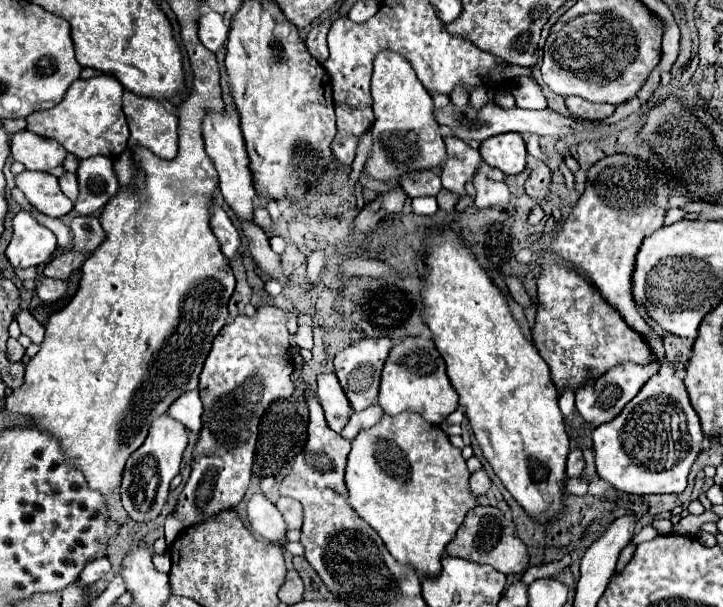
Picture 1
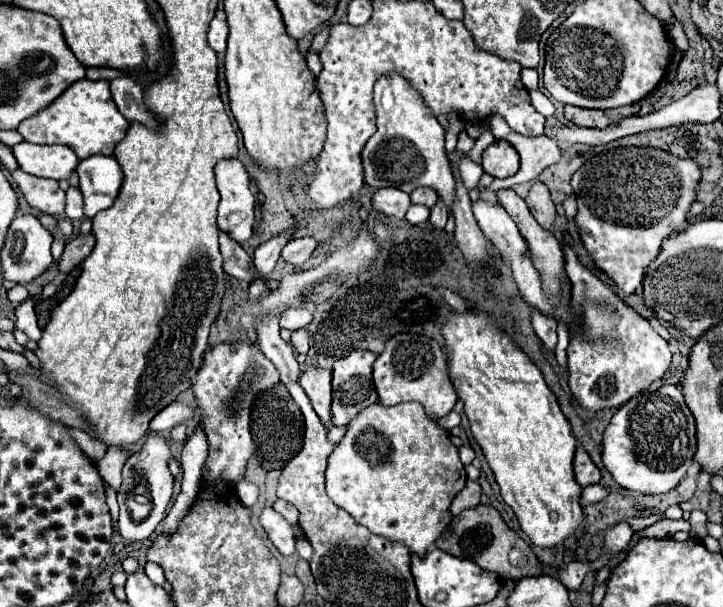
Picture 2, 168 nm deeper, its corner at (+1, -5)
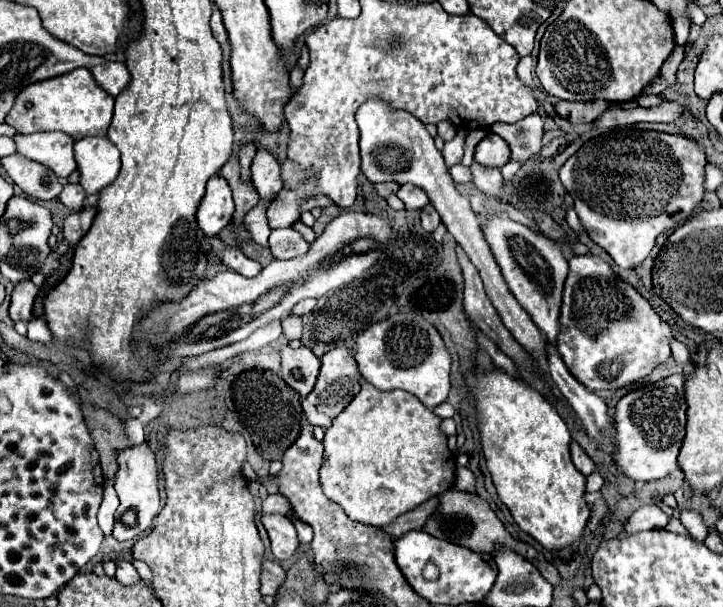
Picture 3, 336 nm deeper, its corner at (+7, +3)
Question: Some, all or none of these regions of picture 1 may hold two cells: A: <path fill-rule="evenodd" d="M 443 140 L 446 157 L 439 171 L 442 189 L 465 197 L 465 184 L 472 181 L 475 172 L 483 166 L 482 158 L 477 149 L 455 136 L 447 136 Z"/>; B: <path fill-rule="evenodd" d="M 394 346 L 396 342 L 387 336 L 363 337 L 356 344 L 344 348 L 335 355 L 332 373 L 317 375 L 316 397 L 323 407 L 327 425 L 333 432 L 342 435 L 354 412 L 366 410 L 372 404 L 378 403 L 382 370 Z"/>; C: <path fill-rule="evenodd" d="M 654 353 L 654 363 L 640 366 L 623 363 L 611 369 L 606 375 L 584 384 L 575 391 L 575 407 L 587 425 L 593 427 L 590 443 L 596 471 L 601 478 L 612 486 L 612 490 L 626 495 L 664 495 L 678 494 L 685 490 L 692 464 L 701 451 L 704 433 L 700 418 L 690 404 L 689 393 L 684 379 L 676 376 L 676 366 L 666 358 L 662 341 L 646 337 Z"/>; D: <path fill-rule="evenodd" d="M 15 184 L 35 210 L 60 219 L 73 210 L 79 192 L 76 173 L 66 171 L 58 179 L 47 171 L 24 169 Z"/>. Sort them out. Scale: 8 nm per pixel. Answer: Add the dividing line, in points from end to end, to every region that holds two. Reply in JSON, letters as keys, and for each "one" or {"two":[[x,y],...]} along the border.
{"A":"one","B":{"two":[[333,371],[349,401],[350,407],[354,411]]},"C":{"two":[[665,356],[658,370],[626,406],[609,422],[593,428]]},"D":{"two":[[58,179],[60,189],[73,201]]}}

